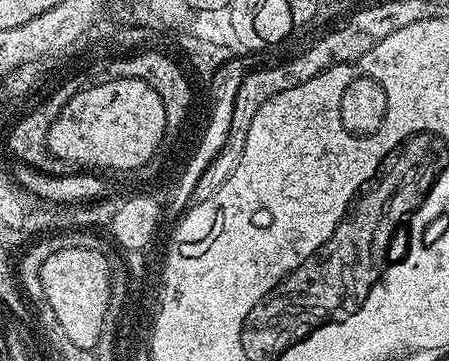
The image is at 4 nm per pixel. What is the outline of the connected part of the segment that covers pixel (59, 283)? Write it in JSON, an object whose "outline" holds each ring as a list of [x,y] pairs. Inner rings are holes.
{"outline":[[[81,245],[62,247],[55,251],[58,255],[53,257],[50,265],[45,265],[45,290],[47,290],[48,302],[52,303],[55,315],[60,315],[59,328],[63,329],[63,335],[71,339],[71,343],[83,345],[87,340],[94,338],[97,329],[101,329],[101,317],[105,317],[105,278],[103,278],[103,259],[106,254],[97,249],[84,249]]]}

